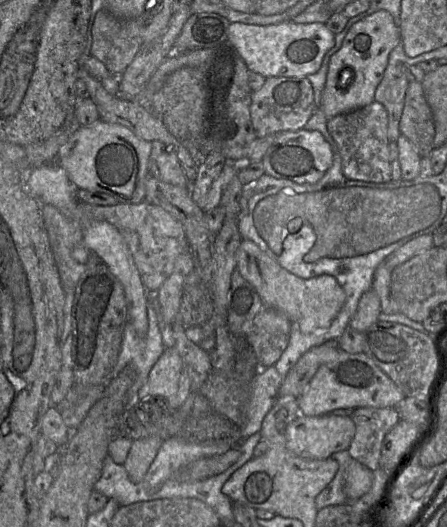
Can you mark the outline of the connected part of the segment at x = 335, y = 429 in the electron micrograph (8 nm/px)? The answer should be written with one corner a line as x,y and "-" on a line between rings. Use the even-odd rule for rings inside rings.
300,415
286,429
286,446
298,457
323,460
347,450
355,431
347,415

